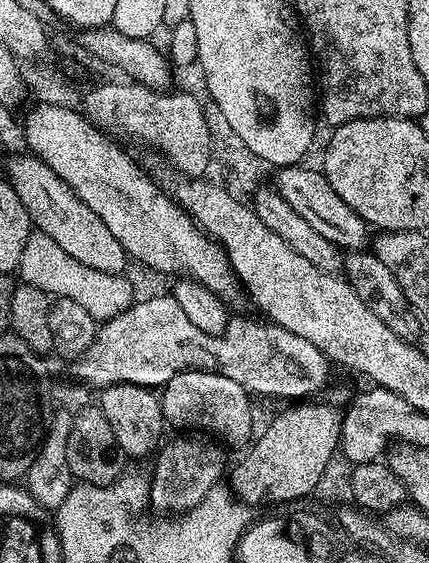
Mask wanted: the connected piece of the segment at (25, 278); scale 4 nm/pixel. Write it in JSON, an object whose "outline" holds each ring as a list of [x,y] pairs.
{"outline":[[[32,231],[29,242],[25,242],[25,250],[21,250],[21,262],[17,269],[20,281],[29,286],[37,286],[42,292],[58,298],[64,296],[84,310],[97,322],[112,320],[117,314],[131,307],[137,293],[131,289],[131,284],[123,274],[105,274],[101,270],[93,270],[89,266],[81,266],[77,258],[69,258],[53,238],[49,238],[44,232]]]}

